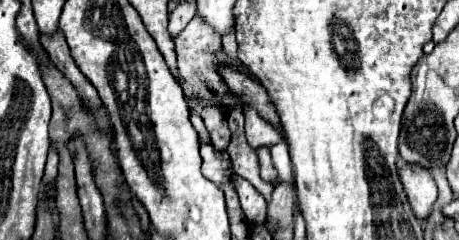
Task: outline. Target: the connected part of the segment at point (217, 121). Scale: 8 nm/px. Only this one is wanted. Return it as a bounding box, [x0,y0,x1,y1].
[188,98,230,152]

